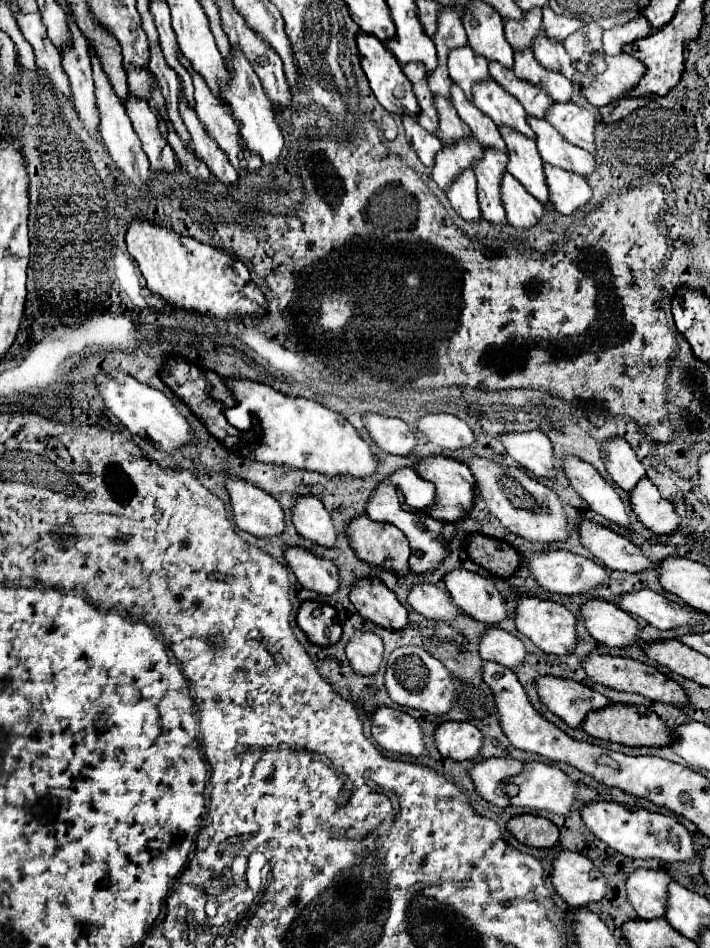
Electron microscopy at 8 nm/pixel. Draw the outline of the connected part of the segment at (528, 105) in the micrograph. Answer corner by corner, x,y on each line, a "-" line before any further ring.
489,62
489,74
493,76
495,82
499,82
509,94
513,94
523,104
527,114
545,118
547,108
553,102
551,98
547,98
547,94
543,94
543,90
539,90
537,86
531,86
531,82
521,82
521,78
515,78
513,70
507,70
497,62

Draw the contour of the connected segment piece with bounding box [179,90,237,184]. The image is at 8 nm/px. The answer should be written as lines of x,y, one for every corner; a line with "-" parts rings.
179,90
179,114
191,134
195,154
201,160
205,160
211,174
215,178
219,178
221,182
235,184
237,172
233,170
231,162
227,162
227,154
223,154
223,150
219,150
219,146
215,146
215,142
211,142
211,138
207,138
207,130
203,130
203,124
199,122
195,110
191,106
187,106
187,98
183,98
181,90

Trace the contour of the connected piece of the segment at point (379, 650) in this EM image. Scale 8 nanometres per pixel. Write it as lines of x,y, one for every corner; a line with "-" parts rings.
357,630
347,642
345,652
355,672
371,676
379,670
379,664
383,660
383,640
373,632

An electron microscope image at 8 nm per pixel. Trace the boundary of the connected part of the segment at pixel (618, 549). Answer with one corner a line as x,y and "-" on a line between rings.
579,520
579,540
583,548
587,548
593,554
593,558
603,560
605,566
611,570
643,572
651,566
651,560
647,560
643,552
637,546
633,546
625,536
593,520

